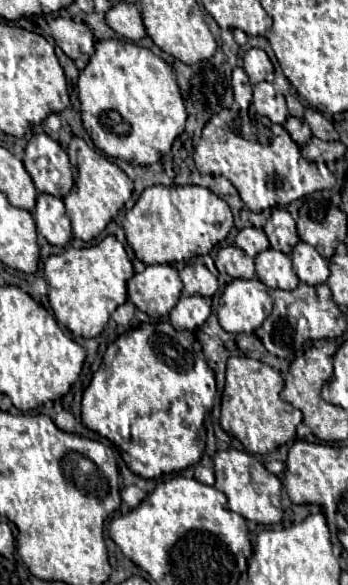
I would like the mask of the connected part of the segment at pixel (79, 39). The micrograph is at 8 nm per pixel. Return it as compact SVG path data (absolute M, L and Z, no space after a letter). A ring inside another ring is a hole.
M57 17L51 21L51 37L61 47L61 51L71 59L89 61L95 47L95 37L85 23L77 23L73 19Z

